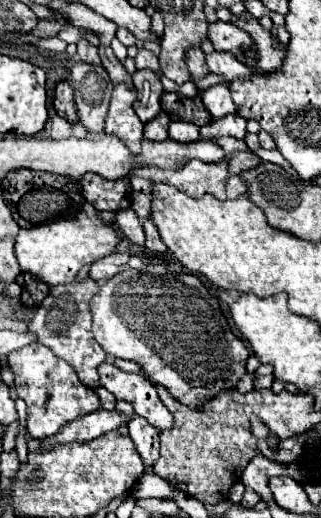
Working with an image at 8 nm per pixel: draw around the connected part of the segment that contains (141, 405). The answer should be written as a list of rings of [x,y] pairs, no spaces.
[[[110,360],[100,368],[100,386],[116,396],[116,400],[126,400],[134,406],[134,412],[146,418],[158,432],[170,430],[174,426],[174,416],[168,412],[164,402],[160,400],[154,386],[140,374],[130,374],[118,370]]]

